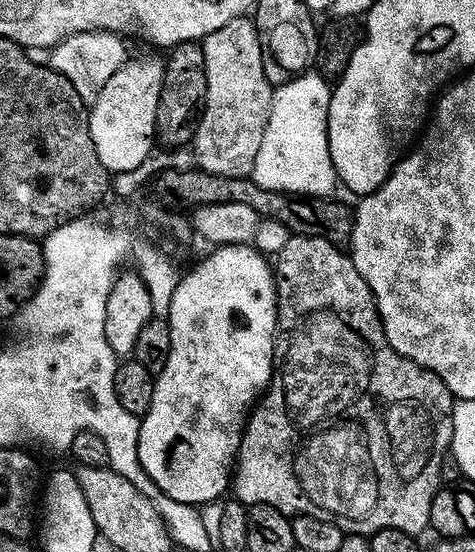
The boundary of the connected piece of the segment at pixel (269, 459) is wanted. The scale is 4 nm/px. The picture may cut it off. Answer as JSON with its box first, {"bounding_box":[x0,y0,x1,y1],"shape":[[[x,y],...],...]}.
{"bounding_box":[233,243,456,535],"shape":[[[289,243],[285,247],[281,247],[281,251],[274,254],[273,272],[275,274],[275,298],[277,299],[277,323],[275,324],[275,365],[271,369],[271,381],[268,383],[265,392],[260,396],[257,404],[250,410],[247,419],[247,428],[243,431],[243,438],[239,444],[239,455],[235,458],[233,466],[233,497],[236,501],[243,502],[244,505],[268,505],[277,511],[297,517],[312,517],[313,519],[321,519],[325,523],[333,523],[338,529],[342,529],[344,534],[362,533],[370,535],[381,531],[382,529],[396,529],[397,531],[405,531],[412,535],[420,535],[419,533],[428,532],[431,520],[429,519],[429,507],[433,503],[433,495],[436,489],[440,488],[439,472],[441,471],[441,459],[451,448],[451,436],[453,435],[453,411],[455,410],[456,398],[451,396],[451,392],[445,383],[441,383],[441,379],[436,373],[431,373],[428,369],[422,369],[416,361],[405,359],[397,351],[393,351],[393,347],[385,339],[385,331],[383,325],[379,322],[379,312],[375,306],[373,295],[369,291],[369,287],[365,283],[365,279],[361,279],[361,271],[357,271],[357,267],[351,262],[350,256],[338,245],[328,245],[326,243]]]}

